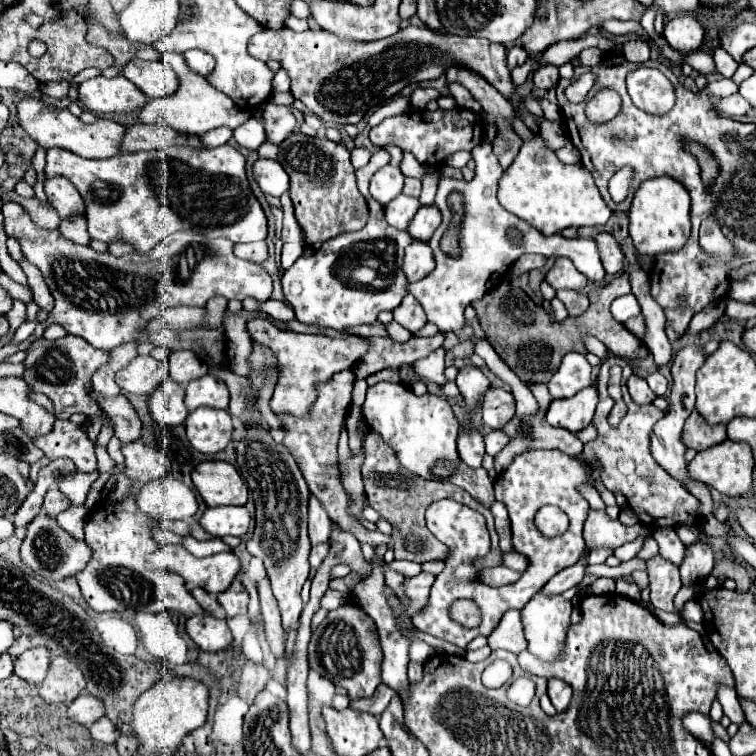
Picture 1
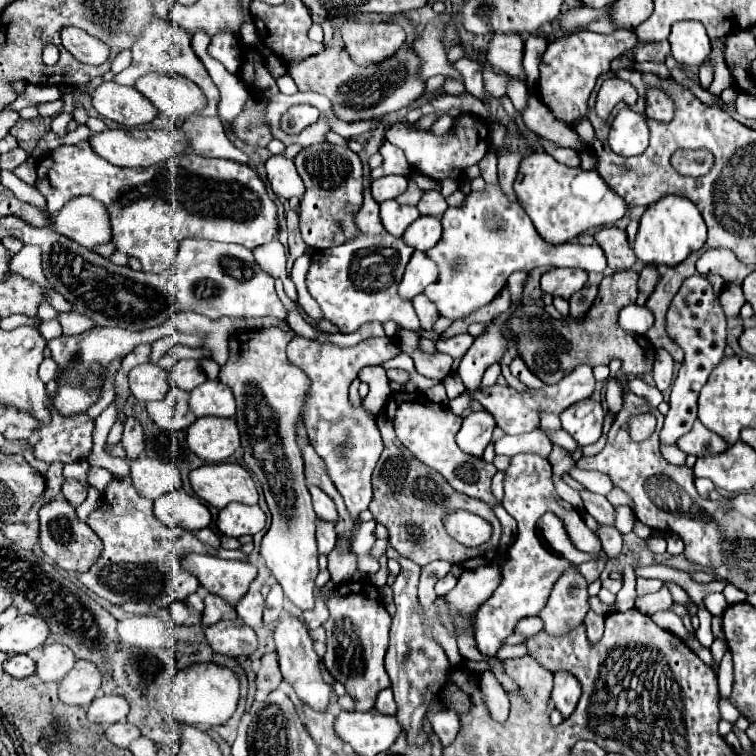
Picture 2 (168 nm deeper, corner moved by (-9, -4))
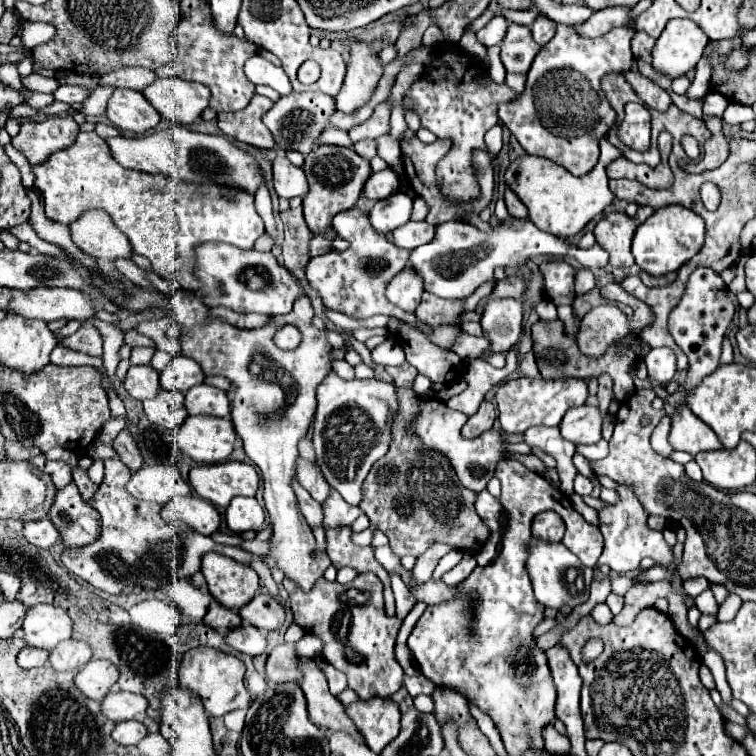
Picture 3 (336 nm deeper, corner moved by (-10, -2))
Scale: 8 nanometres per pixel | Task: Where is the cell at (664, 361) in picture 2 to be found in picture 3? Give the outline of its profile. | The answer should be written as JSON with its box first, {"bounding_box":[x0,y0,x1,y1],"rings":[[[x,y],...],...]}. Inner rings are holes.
{"bounding_box":[644,347,676,385],"rings":[[[668,347],[652,349],[646,355],[644,363],[648,367],[648,375],[654,377],[656,381],[660,381],[662,385],[672,381],[674,373],[676,373],[676,357],[674,357],[674,353]]]}

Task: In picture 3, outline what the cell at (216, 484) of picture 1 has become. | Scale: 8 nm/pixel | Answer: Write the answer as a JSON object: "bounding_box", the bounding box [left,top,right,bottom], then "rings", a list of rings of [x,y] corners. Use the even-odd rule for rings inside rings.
{"bounding_box":[188,461,260,507],"rings":[[[226,461],[216,465],[198,465],[188,475],[194,491],[216,507],[228,507],[236,495],[254,497],[260,477],[248,463]]]}

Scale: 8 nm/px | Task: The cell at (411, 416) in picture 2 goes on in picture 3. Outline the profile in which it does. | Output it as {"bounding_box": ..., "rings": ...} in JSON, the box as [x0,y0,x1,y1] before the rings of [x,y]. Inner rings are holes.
{"bounding_box":[410,399,506,493],"rings":[[[426,399],[426,401],[422,401],[422,411],[420,411],[418,419],[412,423],[410,431],[414,431],[426,447],[436,449],[450,459],[450,463],[454,465],[456,475],[464,487],[480,493],[482,489],[486,489],[488,481],[494,477],[494,469],[496,469],[498,461],[502,461],[502,457],[506,457],[506,439],[502,437],[500,431],[490,429],[490,431],[482,433],[478,439],[468,441],[460,433],[464,423],[466,423],[464,413],[448,409],[438,399]]]}

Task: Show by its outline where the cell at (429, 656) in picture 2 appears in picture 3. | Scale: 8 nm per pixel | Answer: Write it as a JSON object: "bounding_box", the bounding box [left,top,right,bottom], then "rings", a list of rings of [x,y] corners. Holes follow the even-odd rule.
{"bounding_box":[414,543,454,581],"rings":[[[434,543],[428,547],[428,551],[424,555],[418,557],[416,567],[414,567],[414,577],[416,581],[428,581],[432,577],[432,571],[436,567],[436,563],[440,561],[440,557],[444,557],[448,551],[452,551],[454,547],[446,545],[446,543]]]}

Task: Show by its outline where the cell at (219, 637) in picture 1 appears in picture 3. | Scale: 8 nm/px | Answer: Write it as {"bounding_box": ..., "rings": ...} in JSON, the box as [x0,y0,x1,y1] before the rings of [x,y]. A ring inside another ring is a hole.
{"bounding_box":[226,625,266,657],"rings":[[[242,625],[238,629],[232,629],[226,635],[226,643],[240,653],[248,653],[252,657],[262,655],[266,651],[266,637],[252,625]]]}

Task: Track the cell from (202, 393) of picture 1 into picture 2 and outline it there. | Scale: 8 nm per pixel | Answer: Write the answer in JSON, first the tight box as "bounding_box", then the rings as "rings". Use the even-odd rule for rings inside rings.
{"bounding_box":[189,379,235,417],"rings":[[[219,379],[205,381],[201,387],[195,387],[189,397],[189,407],[195,417],[233,417],[235,415],[235,399],[233,391],[225,387]]]}

